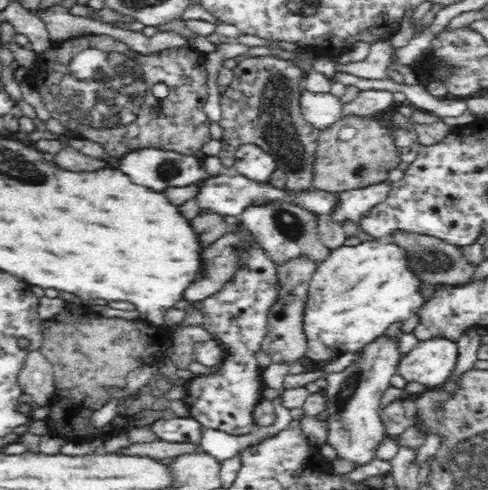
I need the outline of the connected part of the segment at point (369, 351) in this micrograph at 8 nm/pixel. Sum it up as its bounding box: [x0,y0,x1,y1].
[323,336,403,468]

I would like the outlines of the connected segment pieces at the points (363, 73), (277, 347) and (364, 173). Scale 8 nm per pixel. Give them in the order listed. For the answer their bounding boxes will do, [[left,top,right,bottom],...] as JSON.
[[335,39,393,80],[260,258,317,364],[311,114,401,192]]

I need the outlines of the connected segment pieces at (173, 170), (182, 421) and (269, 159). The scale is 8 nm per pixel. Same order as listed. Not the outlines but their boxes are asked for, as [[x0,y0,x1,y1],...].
[[118,147,206,190],[150,416,204,446],[232,145,277,181]]

